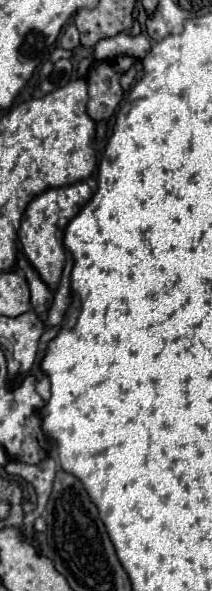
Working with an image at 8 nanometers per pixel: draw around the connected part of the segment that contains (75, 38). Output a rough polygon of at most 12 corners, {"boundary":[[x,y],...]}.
{"boundary":[[74,23],[66,25],[60,35],[64,49],[80,45],[80,33]]}

